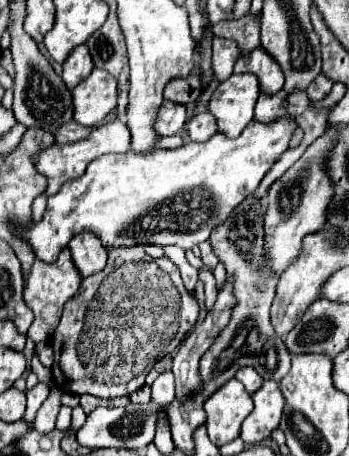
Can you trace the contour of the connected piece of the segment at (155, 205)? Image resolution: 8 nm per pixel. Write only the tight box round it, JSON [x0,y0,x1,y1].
[23,116,297,262]

